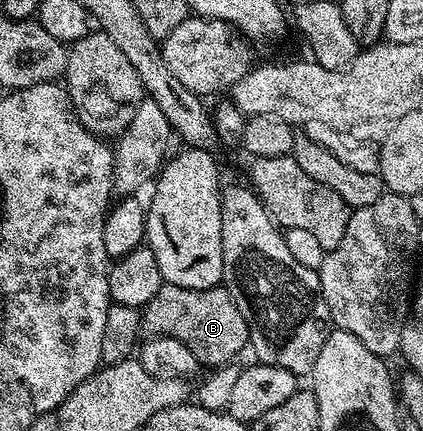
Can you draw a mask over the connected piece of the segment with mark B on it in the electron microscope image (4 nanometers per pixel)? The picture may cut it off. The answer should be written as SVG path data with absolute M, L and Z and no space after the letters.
M164 283L153 295L153 299L142 310L141 321L144 326L151 328L150 332L164 337L176 337L181 339L190 349L195 352L195 358L204 366L218 367L224 363L231 363L236 360L235 356L244 348L248 348L251 336L249 327L237 307L237 303L231 298L226 288L216 287L213 289L186 289L176 285Z

